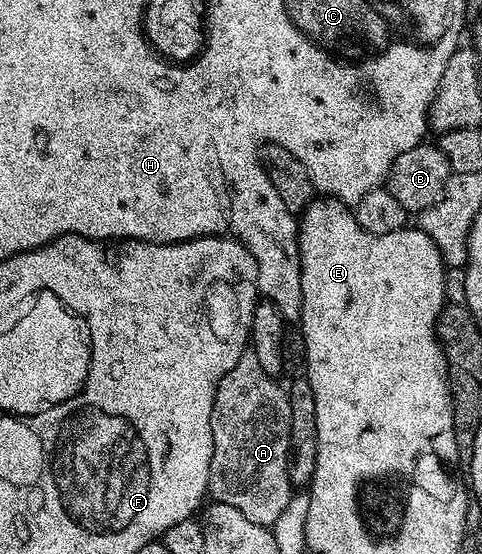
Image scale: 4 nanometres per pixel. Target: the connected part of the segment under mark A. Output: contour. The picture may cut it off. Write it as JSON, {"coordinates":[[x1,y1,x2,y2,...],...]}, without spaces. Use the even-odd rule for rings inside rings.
{"coordinates":[[247,349,233,369,224,373,212,405,212,465,208,495,213,502,240,509,248,521,273,528,292,498,290,438,292,405,285,386,264,373,260,357]]}

